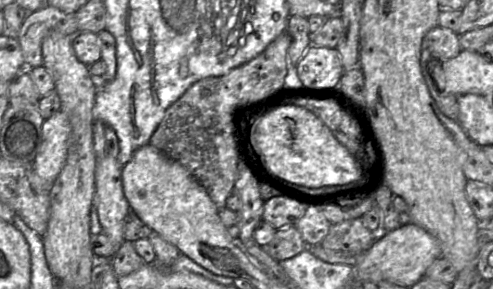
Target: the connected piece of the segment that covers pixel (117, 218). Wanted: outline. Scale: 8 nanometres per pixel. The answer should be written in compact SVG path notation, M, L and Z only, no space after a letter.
M105 156L97 160L95 169L93 207L96 209L102 233L116 246L116 252L124 241L124 220L131 211L123 192L122 168L123 165L117 158Z

